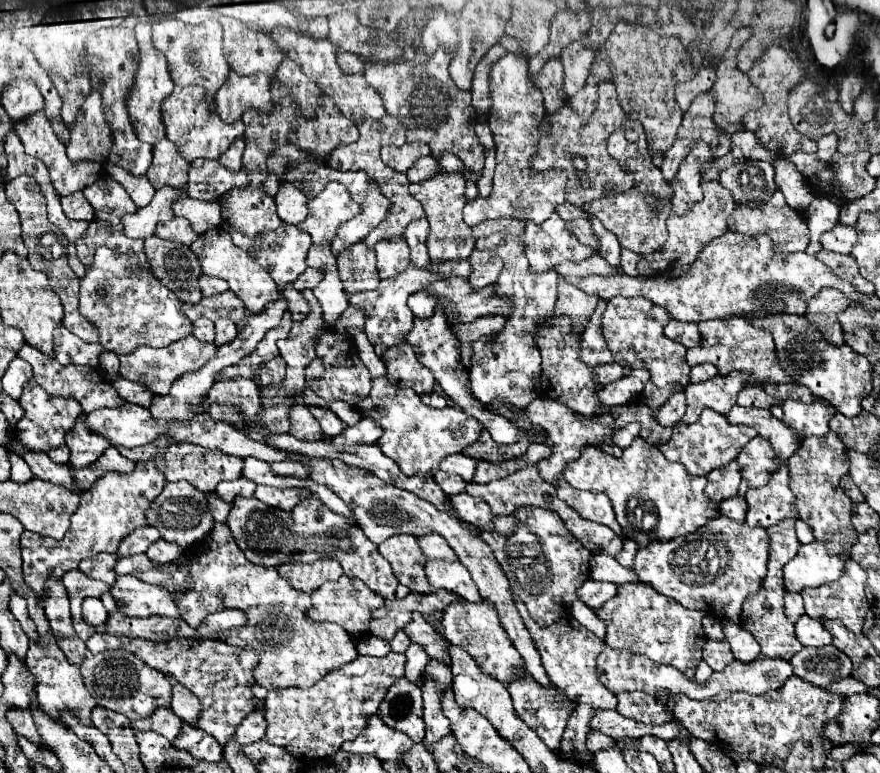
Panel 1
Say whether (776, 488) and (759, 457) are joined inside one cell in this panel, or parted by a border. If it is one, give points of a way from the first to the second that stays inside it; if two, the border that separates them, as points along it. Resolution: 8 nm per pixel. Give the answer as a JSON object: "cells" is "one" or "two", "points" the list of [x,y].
{"cells":"two","points":[[745,498],[749,489],[765,486],[773,476],[773,473],[782,465],[782,462]]}

